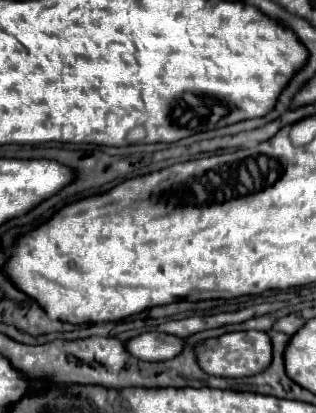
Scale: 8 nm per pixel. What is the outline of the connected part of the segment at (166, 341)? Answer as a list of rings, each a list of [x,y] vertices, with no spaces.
[[[146,332],[128,340],[126,346],[130,346],[138,358],[146,358],[146,362],[158,362],[176,358],[184,350],[184,340],[162,332]]]

